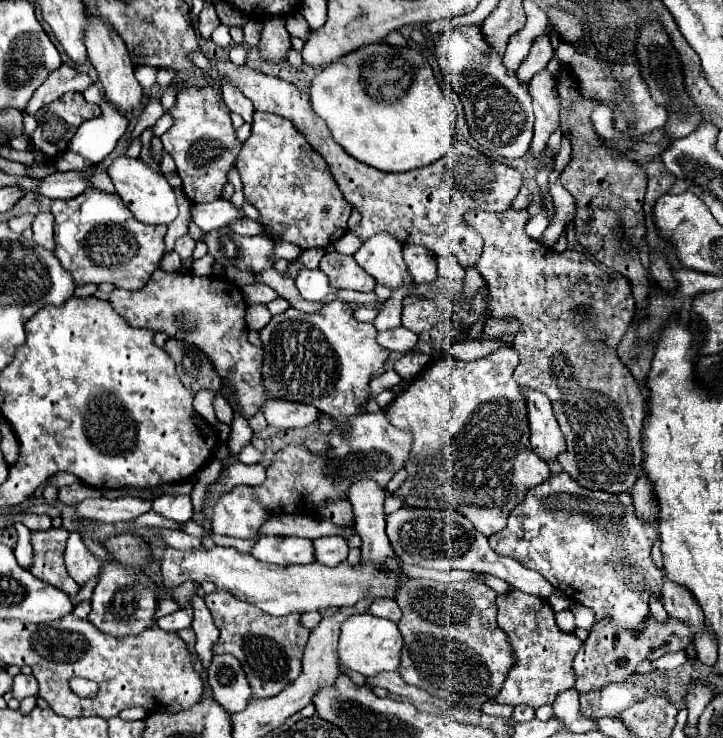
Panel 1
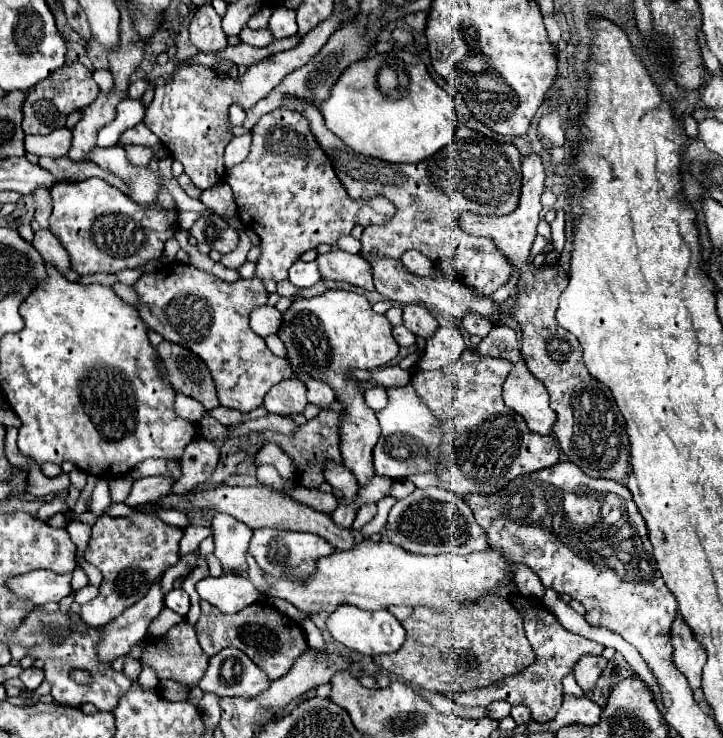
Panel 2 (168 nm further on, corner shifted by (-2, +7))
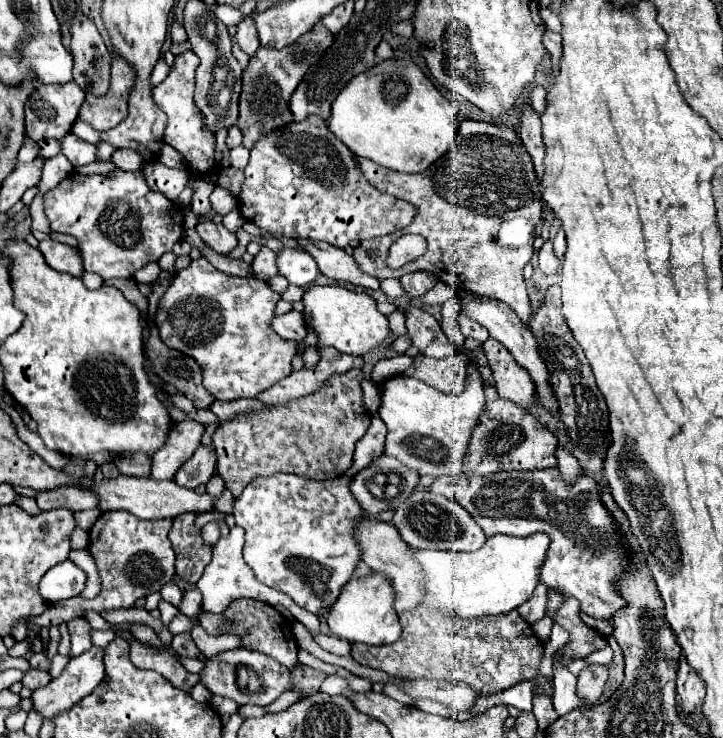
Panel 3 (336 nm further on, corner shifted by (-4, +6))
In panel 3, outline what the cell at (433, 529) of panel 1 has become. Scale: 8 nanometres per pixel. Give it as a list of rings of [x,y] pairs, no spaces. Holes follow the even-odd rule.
[[[416,490],[394,514],[396,528],[400,530],[400,536],[406,544],[410,544],[416,550],[460,550],[460,552],[472,552],[478,550],[486,534],[482,528],[472,520],[472,516],[454,500],[448,500],[446,496],[438,496],[434,492],[420,492]]]

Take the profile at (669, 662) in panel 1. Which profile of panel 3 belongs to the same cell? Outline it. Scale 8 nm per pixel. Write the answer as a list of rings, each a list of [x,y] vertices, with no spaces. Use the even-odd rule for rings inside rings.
[[[606,646],[601,650],[594,651],[590,655],[585,658],[589,664],[601,664],[601,665],[608,665],[613,658],[613,650],[610,646]]]

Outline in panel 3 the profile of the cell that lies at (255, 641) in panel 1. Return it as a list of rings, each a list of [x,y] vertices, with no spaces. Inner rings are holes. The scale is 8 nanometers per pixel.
[[[242,598],[242,600],[234,600],[226,612],[222,614],[204,614],[200,616],[200,626],[212,634],[212,636],[218,636],[216,632],[216,624],[222,620],[222,618],[230,618],[234,620],[234,628],[232,628],[232,634],[238,634],[244,642],[244,648],[250,648],[250,650],[258,650],[258,652],[264,652],[272,658],[276,658],[280,664],[288,666],[288,668],[294,668],[296,666],[296,652],[298,652],[298,646],[296,646],[296,640],[292,636],[292,630],[290,630],[290,622],[270,604],[264,604],[260,600],[248,600],[248,598]]]

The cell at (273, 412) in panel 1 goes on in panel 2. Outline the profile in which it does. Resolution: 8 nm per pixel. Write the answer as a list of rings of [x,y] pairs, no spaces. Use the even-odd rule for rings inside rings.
[[[298,379],[280,381],[264,397],[264,407],[272,415],[300,415],[306,405],[306,385]]]

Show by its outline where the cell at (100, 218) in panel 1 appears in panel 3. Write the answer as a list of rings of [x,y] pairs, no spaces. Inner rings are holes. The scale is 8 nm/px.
[[[116,170],[116,184],[114,176],[70,174],[54,190],[44,194],[44,214],[54,232],[78,238],[84,270],[96,272],[104,280],[132,278],[136,270],[140,270],[148,262],[156,262],[162,254],[170,252],[172,246],[184,236],[184,210],[170,202],[164,194],[150,190],[142,170],[136,172]]]

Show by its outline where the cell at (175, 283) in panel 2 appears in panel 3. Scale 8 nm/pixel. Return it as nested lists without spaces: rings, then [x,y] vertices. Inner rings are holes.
[[[198,258],[176,274],[158,304],[158,314],[162,316],[156,316],[154,322],[168,348],[180,350],[200,364],[204,388],[216,400],[256,398],[292,372],[290,362],[296,356],[298,344],[278,338],[270,328],[278,300],[280,294],[268,282],[254,276],[228,276],[208,260]]]

